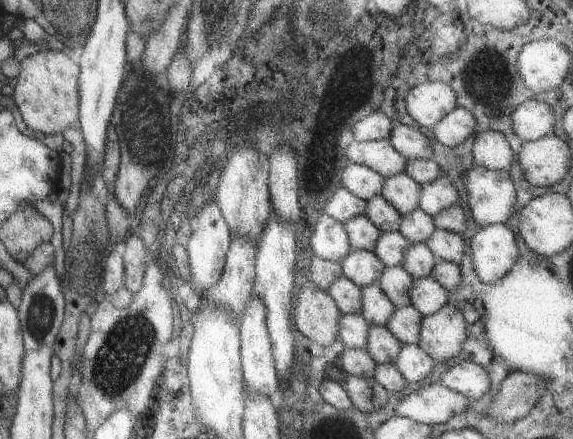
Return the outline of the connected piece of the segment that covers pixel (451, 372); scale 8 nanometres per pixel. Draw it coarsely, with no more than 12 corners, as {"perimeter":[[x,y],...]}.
{"perimeter":[[473,361],[449,367],[439,379],[471,401],[493,381]]}

